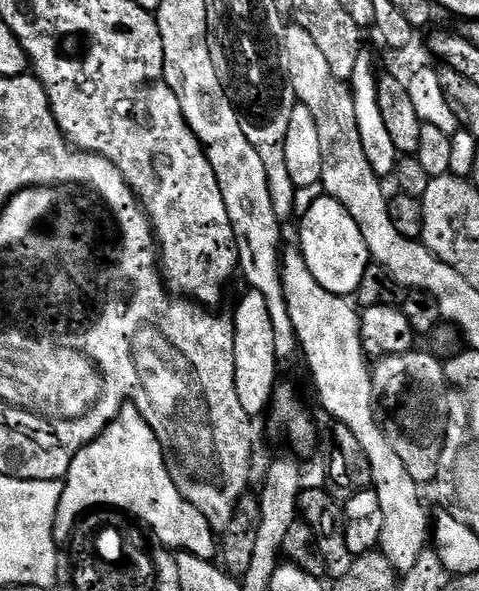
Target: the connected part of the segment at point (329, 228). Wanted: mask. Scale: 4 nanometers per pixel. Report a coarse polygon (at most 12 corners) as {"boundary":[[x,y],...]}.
{"boundary":[[339,200],[301,218],[301,255],[327,292],[356,295],[371,263]]}

